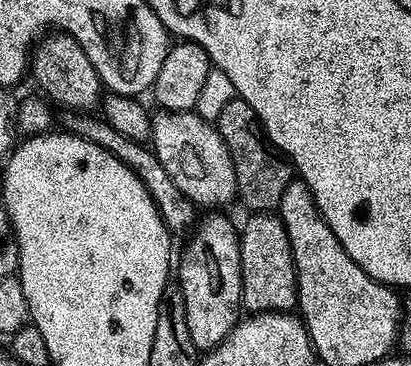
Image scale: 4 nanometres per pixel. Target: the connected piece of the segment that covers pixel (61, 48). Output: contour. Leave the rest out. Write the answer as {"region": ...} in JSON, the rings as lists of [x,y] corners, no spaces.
{"region":[[[51,31],[34,46],[33,56],[29,61],[30,76],[35,76],[35,81],[40,85],[42,92],[56,106],[64,105],[67,111],[91,111],[100,104],[101,82],[93,63],[89,63],[89,55],[68,33]]]}

